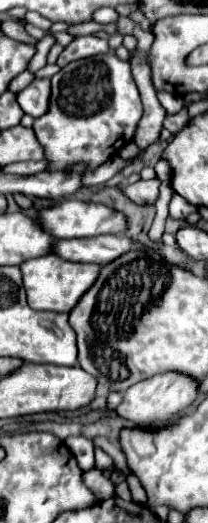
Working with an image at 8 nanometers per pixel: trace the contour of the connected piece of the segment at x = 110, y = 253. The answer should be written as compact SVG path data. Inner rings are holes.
M98 235L94 239L56 239L52 253L66 261L104 265L132 249L136 247L124 235Z

